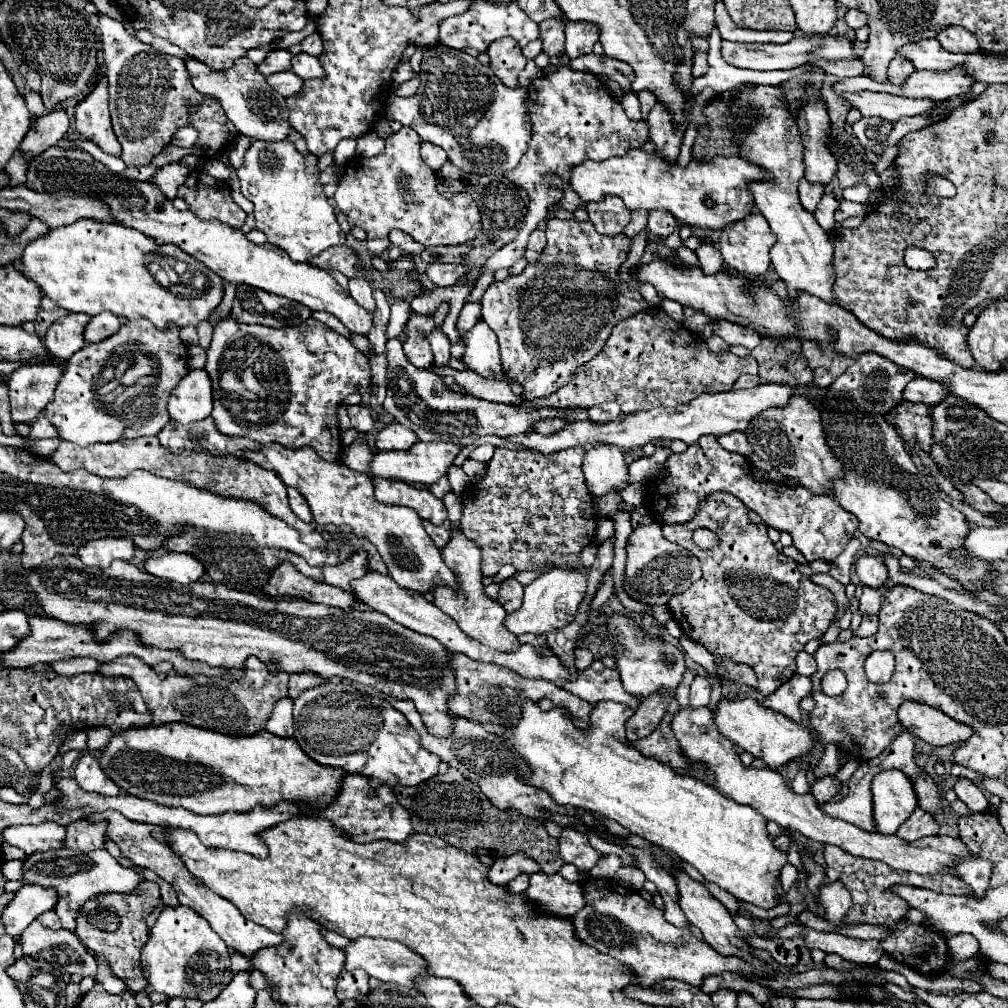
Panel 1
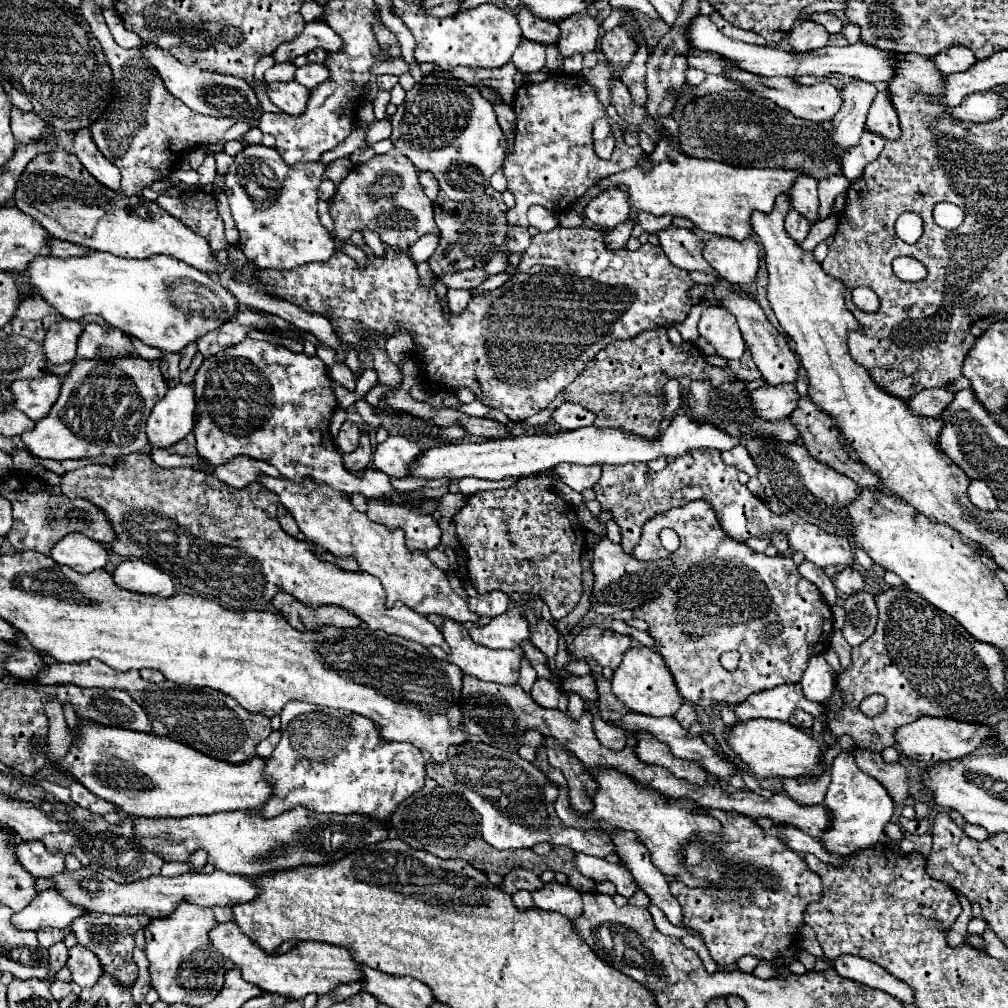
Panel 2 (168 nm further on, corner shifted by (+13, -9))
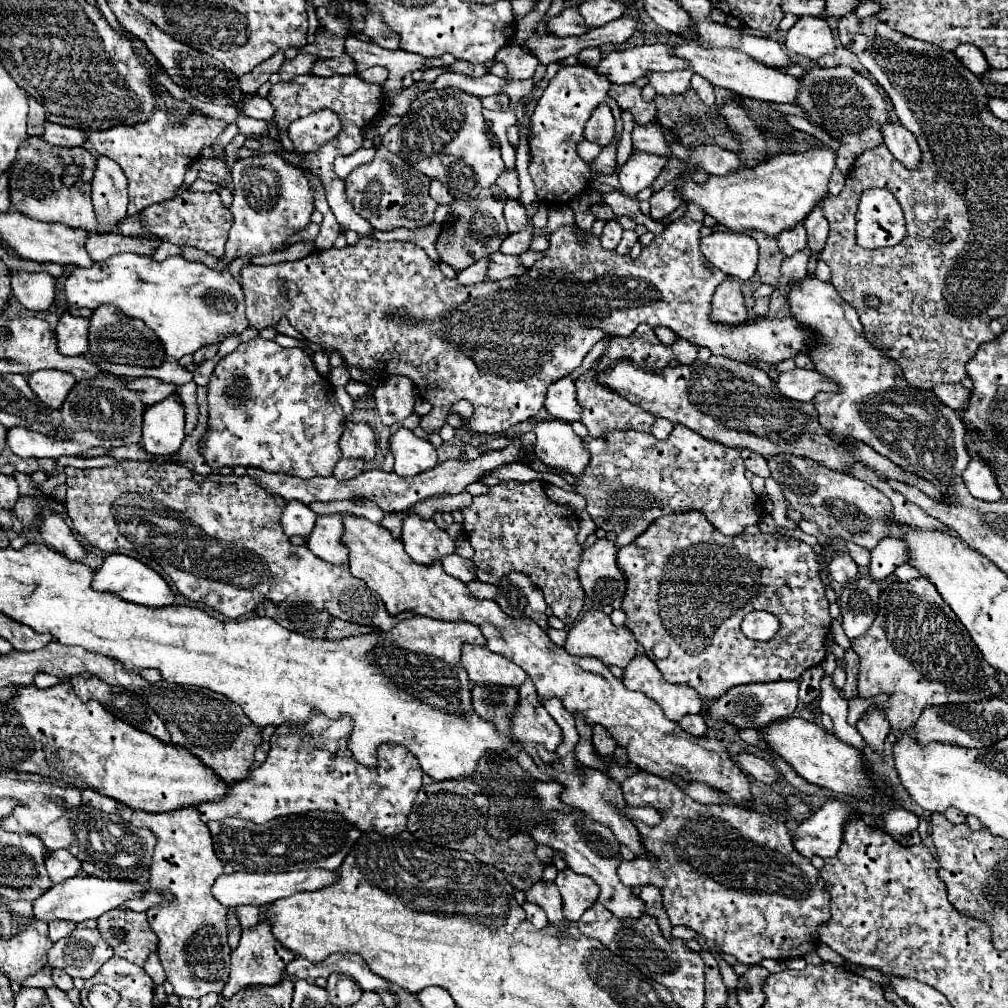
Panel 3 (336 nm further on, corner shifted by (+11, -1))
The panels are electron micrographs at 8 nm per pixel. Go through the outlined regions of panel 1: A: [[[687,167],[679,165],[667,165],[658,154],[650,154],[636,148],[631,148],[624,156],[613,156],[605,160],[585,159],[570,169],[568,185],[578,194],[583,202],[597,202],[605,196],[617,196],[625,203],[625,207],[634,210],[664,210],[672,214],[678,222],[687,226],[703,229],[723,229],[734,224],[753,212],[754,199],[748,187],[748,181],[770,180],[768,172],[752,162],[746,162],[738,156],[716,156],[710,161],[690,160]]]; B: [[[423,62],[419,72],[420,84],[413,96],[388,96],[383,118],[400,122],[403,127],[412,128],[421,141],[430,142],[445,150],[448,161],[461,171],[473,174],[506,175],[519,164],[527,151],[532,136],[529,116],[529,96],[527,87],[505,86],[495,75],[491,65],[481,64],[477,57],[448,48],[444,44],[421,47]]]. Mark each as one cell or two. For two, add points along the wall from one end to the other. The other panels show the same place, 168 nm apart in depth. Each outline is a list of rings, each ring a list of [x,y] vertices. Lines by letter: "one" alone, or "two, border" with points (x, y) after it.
A: one
B: one

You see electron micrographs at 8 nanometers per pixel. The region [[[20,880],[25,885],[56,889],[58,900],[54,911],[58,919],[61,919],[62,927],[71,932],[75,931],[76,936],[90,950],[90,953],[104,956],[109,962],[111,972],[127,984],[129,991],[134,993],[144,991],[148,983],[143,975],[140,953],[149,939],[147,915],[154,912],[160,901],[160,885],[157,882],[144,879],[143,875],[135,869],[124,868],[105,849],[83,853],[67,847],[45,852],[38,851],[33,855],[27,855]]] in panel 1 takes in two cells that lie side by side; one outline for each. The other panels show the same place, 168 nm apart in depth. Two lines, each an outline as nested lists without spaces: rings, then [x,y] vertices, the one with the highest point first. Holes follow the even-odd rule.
[[[64,847],[27,855],[20,880],[25,885],[56,889],[58,900],[54,911],[58,919],[61,919],[62,927],[73,932],[76,928],[77,911],[80,911],[85,902],[104,893],[128,894],[134,892],[144,878],[135,869],[124,868],[105,849],[83,853]]]
[[[142,880],[136,891],[128,894],[104,893],[92,897],[83,904],[76,915],[75,934],[81,943],[97,956],[104,956],[111,972],[127,984],[129,991],[142,992],[148,986],[144,978],[140,953],[148,942],[149,929],[146,918],[154,912],[160,901],[160,885],[157,882]]]

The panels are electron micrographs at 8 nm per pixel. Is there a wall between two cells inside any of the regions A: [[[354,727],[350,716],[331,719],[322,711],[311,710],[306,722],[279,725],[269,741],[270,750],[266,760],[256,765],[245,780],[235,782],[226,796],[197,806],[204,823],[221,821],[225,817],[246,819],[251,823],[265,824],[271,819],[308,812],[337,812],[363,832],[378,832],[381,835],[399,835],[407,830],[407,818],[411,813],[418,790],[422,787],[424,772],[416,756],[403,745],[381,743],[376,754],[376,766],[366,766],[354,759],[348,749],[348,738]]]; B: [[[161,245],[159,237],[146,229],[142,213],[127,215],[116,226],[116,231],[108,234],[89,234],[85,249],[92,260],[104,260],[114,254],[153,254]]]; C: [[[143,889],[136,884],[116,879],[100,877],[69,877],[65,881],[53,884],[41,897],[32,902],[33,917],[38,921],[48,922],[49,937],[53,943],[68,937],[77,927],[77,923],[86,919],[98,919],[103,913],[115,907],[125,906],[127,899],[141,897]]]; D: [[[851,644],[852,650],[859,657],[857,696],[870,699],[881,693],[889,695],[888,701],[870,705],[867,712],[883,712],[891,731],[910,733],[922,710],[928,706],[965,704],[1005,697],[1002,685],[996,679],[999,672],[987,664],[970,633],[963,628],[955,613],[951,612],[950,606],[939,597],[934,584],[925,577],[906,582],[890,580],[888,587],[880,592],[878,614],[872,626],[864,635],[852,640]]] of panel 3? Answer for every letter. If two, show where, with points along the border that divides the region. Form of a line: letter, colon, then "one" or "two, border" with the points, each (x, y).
A: one
B: two, border (116, 231), (128, 237), (148, 239), (151, 242), (159, 241)
C: two, border (48, 922), (57, 918), (71, 920), (75, 924)
D: one

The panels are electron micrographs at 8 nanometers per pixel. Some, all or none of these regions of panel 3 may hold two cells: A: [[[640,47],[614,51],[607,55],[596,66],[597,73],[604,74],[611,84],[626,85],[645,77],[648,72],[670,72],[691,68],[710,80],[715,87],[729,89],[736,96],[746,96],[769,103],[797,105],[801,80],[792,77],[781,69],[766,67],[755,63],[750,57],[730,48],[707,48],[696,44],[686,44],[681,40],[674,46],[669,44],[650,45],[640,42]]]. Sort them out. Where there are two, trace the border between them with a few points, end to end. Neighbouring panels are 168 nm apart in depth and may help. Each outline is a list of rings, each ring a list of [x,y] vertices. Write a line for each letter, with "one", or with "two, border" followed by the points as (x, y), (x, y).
A: two, border (673, 46), (671, 51), (685, 58), (691, 67)

